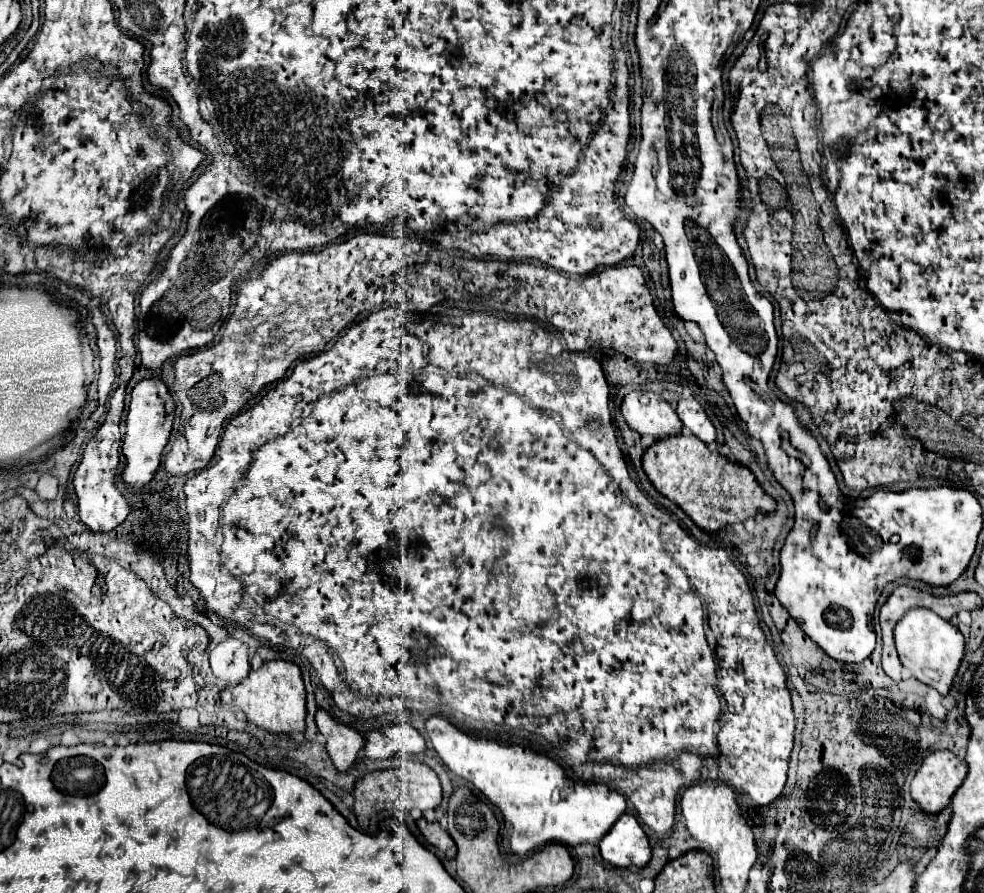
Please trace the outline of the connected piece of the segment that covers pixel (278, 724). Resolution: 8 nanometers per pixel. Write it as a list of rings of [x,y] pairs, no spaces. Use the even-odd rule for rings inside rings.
[[[286,660],[264,662],[258,670],[250,670],[248,678],[240,682],[236,688],[224,688],[220,692],[222,704],[230,708],[240,708],[248,722],[272,732],[272,734],[288,734],[288,732],[304,732],[306,718],[306,690],[302,682],[300,668]]]

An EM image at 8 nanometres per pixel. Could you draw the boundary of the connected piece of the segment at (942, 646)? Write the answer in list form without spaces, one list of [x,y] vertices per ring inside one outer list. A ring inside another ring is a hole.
[[[912,608],[896,624],[894,638],[896,638],[898,656],[900,656],[900,662],[904,664],[904,668],[910,670],[910,674],[916,680],[920,680],[926,686],[936,688],[942,696],[946,696],[952,688],[952,682],[958,674],[960,662],[966,652],[966,642],[964,642],[962,632],[954,624],[942,620],[932,610]]]

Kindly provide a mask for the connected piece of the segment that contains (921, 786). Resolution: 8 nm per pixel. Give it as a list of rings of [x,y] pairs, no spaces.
[[[938,750],[924,758],[918,768],[910,796],[926,814],[938,814],[948,804],[952,794],[962,786],[968,766],[950,750]]]

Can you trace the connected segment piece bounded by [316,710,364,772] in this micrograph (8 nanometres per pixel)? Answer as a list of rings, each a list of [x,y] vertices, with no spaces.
[[[324,710],[316,712],[316,726],[326,738],[326,750],[330,754],[334,766],[340,772],[346,772],[348,768],[352,768],[352,764],[358,756],[358,750],[364,746],[364,738],[360,736],[360,732],[336,722]]]

